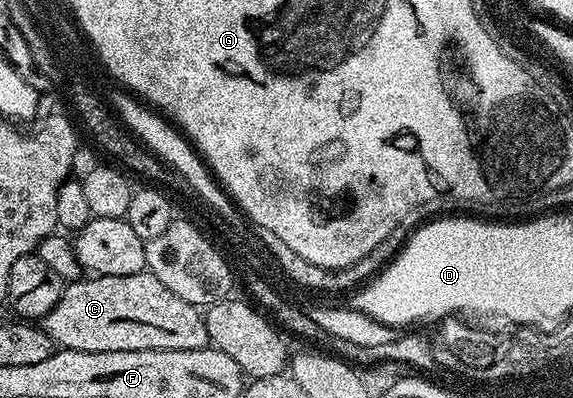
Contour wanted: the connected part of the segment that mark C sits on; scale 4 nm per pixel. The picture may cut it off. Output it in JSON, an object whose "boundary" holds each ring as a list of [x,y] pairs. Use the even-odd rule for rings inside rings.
{"boundary":[[[148,270],[133,276],[98,275],[70,281],[63,289],[61,300],[41,320],[41,327],[56,345],[75,351],[181,351],[208,345],[206,319],[200,309],[174,295]]]}

